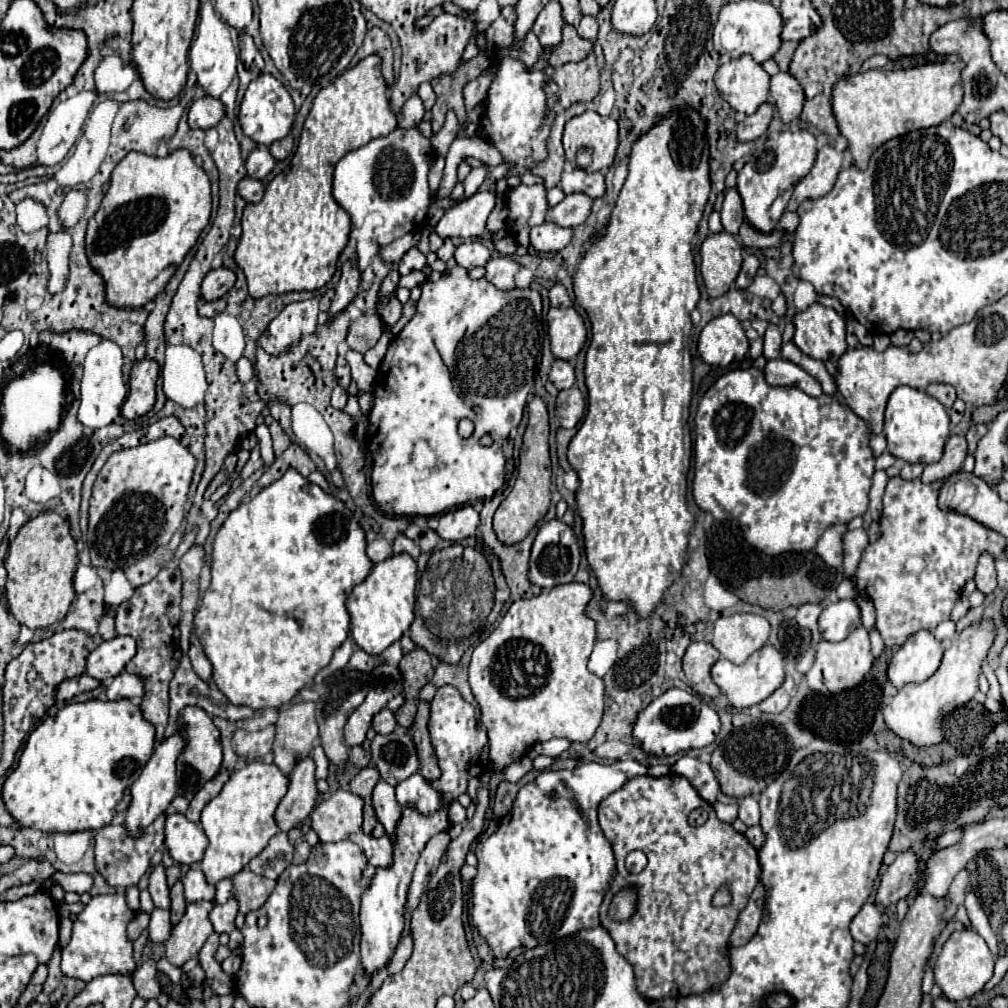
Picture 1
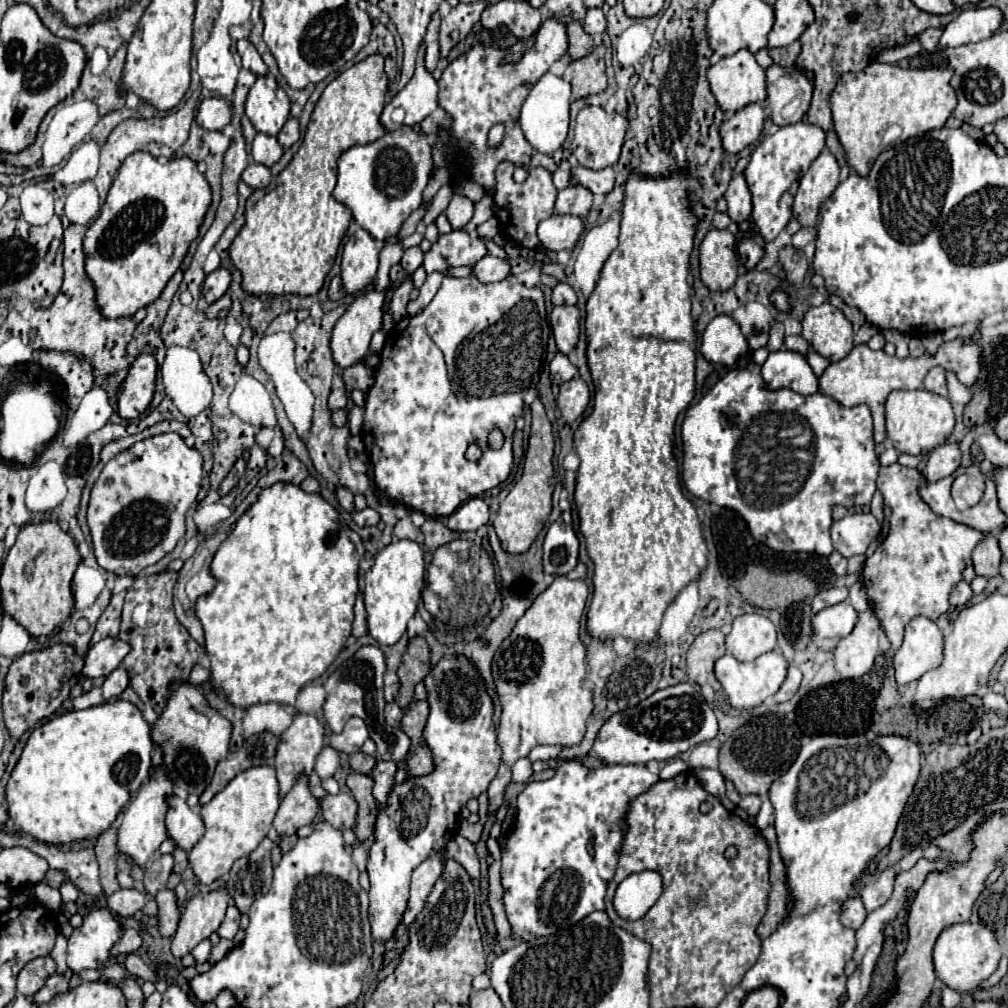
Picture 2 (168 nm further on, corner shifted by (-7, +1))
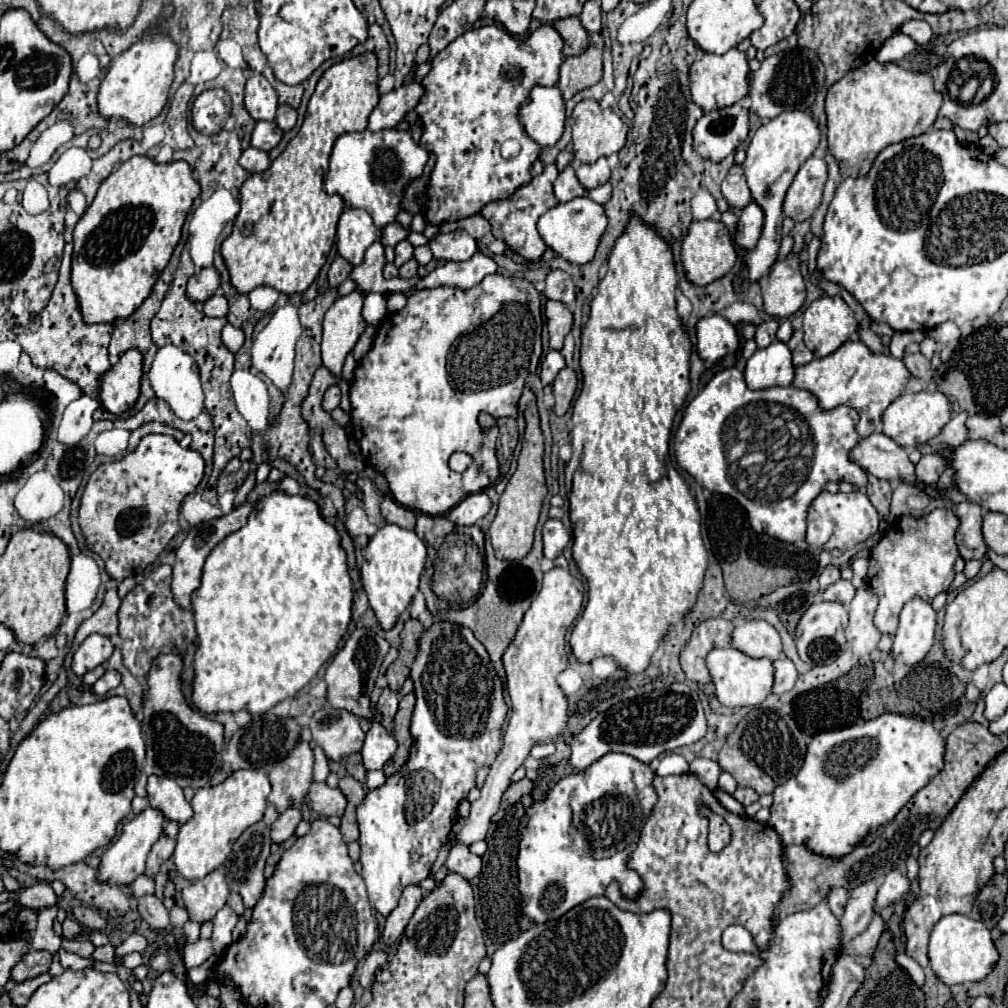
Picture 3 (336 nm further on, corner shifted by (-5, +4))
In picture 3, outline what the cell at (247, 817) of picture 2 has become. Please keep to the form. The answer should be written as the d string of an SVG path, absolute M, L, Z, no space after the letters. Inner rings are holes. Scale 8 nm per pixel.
M237 770L221 784L197 790L191 800L195 814L185 826L179 828L177 834L177 848L173 852L177 870L187 880L201 880L209 872L217 870L229 856L233 842L249 826L263 818L269 790L271 790L269 778L263 770Z

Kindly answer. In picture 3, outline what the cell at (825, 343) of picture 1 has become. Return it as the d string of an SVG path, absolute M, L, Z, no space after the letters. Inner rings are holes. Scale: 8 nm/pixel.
M823 296L807 306L803 314L805 346L815 358L833 354L857 330L851 308L839 296Z

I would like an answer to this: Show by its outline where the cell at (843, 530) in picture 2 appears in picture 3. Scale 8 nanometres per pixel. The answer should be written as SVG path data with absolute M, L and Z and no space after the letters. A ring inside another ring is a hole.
M827 490L821 492L811 510L809 510L809 522L807 522L807 544L811 552L821 552L821 550L849 550L861 542L865 542L867 538L871 538L873 534L877 534L879 530L879 516L877 510L873 508L873 504L869 502L869 498L863 492L849 492L849 494L829 494Z

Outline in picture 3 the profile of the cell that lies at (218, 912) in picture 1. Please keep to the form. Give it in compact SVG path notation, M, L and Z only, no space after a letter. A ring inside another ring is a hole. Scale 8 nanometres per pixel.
M223 906L217 912L217 916L213 918L213 936L211 936L211 940L215 944L217 954L223 954L229 948L231 932L233 932L235 924L237 924L237 914L229 906Z

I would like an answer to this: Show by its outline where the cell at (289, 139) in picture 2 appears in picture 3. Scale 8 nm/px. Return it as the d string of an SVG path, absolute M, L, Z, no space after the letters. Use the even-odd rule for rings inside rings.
M283 104L283 106L279 106L279 110L277 110L275 122L277 122L277 126L279 126L283 132L289 132L289 130L295 126L295 122L297 122L297 112L295 112L291 106Z

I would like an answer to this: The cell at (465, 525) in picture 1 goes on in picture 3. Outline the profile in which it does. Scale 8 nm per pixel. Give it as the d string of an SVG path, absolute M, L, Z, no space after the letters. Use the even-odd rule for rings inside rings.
M485 492L469 494L465 500L461 500L453 510L449 510L447 518L455 526L473 526L477 520L481 520L491 508L491 500Z

